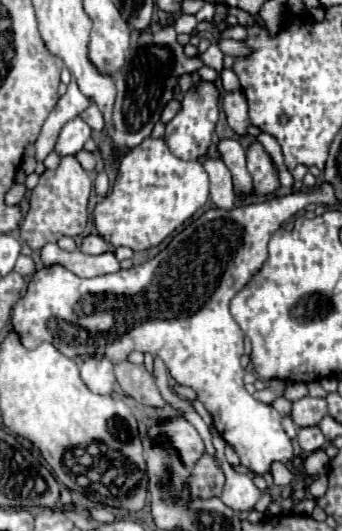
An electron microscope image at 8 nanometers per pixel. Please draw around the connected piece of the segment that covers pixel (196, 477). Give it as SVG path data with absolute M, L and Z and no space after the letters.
M204 453L202 459L194 465L188 485L194 497L202 497L202 499L220 497L222 487L224 487L224 473L222 473L220 463L212 459L208 453Z

